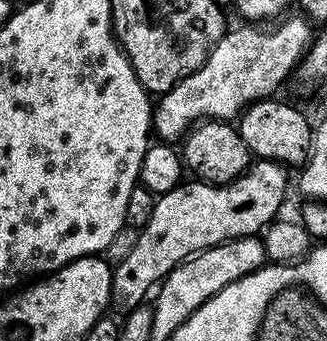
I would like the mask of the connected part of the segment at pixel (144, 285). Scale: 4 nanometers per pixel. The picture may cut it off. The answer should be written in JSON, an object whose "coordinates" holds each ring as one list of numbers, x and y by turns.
{"coordinates":[[255,160,247,169,226,184,204,182,202,180,184,181,175,187,175,202,162,203,163,226,142,239,141,250,147,254,156,254,155,258,132,256,114,263,111,272,111,306,126,316,133,308,144,305,147,289,158,287,163,275,169,273,179,263,200,250,210,246,220,246,233,238,249,238,276,221,279,209,283,206,283,197,287,194,288,167,281,162]]}

